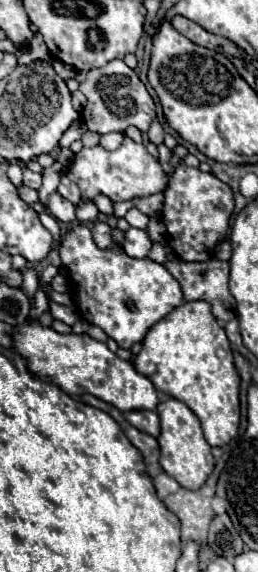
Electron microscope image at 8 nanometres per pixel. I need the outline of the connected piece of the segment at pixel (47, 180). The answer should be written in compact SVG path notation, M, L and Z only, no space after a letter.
M55 162L53 166L43 170L43 186L39 188L39 202L43 206L47 206L47 202L49 202L47 198L57 190L57 184L59 184L59 178L63 176L63 172L65 172L65 168L59 162Z

